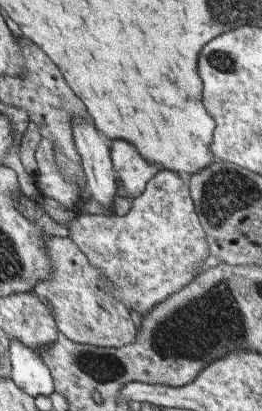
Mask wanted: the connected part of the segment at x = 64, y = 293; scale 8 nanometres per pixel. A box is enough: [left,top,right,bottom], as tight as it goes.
[32,235,137,348]

